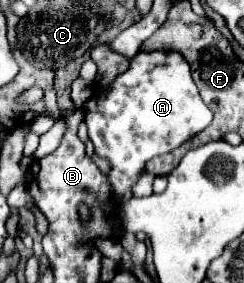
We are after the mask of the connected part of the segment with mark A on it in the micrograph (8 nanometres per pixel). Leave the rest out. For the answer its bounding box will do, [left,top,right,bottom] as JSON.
[85,51,213,203]

